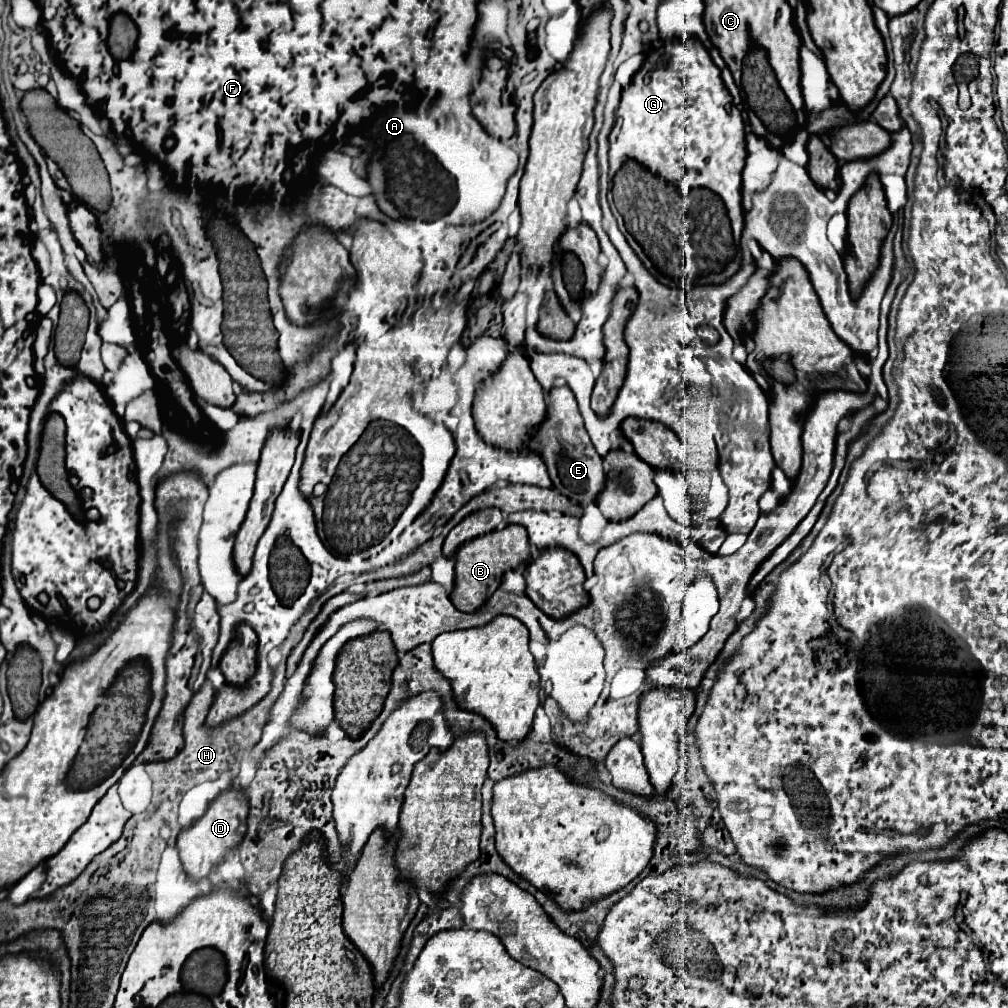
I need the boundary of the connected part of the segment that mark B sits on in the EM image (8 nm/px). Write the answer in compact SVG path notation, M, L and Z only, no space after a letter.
M507 524L503 530L493 530L461 544L455 552L455 586L449 594L455 608L463 612L473 612L485 602L485 596L501 584L501 576L509 568L517 568L531 558L527 532L519 524Z

